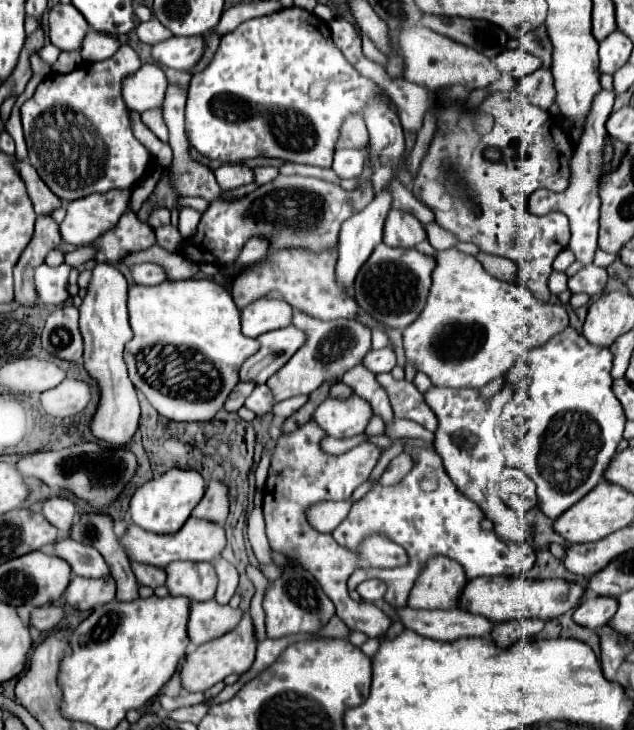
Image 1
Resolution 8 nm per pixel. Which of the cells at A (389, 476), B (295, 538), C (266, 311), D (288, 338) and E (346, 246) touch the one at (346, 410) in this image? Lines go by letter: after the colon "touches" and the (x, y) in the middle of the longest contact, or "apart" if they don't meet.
A: apart
B: touches (324, 430)
C: apart
D: apart
E: apart

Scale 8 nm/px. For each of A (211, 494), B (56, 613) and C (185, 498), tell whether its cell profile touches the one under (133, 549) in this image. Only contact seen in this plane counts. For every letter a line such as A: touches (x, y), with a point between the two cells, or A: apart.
A: touches (207, 519)
B: apart
C: touches (159, 532)

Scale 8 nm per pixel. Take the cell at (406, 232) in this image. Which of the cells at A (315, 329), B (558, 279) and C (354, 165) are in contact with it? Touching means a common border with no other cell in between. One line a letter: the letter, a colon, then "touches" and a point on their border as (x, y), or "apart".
A: apart
B: apart
C: apart

